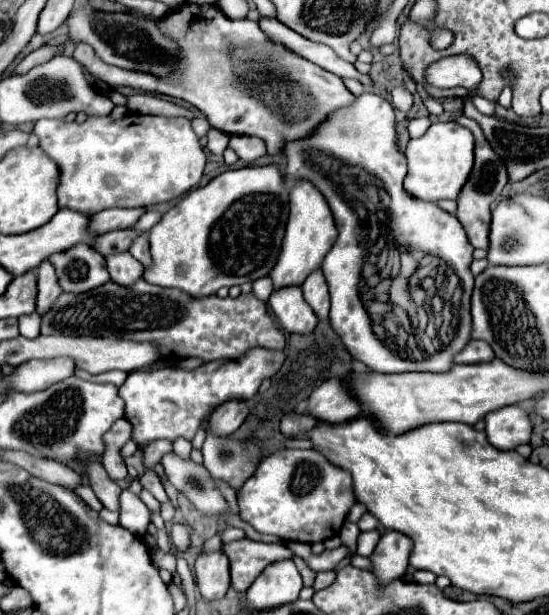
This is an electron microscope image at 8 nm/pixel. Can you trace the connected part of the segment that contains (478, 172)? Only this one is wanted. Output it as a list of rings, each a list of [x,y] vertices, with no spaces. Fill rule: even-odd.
[[[458,115],[456,117],[458,125],[466,127],[472,131],[474,141],[476,141],[476,149],[474,149],[474,167],[472,173],[468,177],[468,181],[464,183],[460,195],[458,195],[458,219],[468,235],[468,241],[472,243],[472,247],[480,247],[480,249],[488,249],[488,225],[490,225],[490,205],[492,201],[498,199],[498,195],[502,193],[504,185],[506,185],[506,169],[504,163],[500,161],[500,157],[492,151],[492,147],[488,145],[488,141],[484,139],[482,129],[478,127],[476,121],[468,119],[466,115]]]

